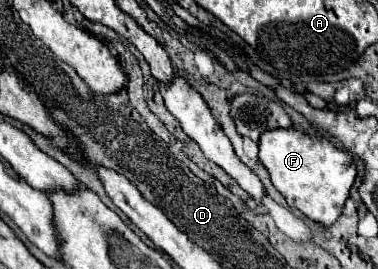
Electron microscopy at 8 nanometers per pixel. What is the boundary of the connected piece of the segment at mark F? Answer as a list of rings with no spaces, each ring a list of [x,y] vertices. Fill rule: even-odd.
[[[277,128],[263,132],[259,138],[259,162],[269,170],[273,186],[285,196],[287,204],[323,226],[331,226],[341,216],[343,204],[349,198],[349,190],[357,178],[357,164],[349,152],[337,148],[325,136],[311,136],[297,128]]]

